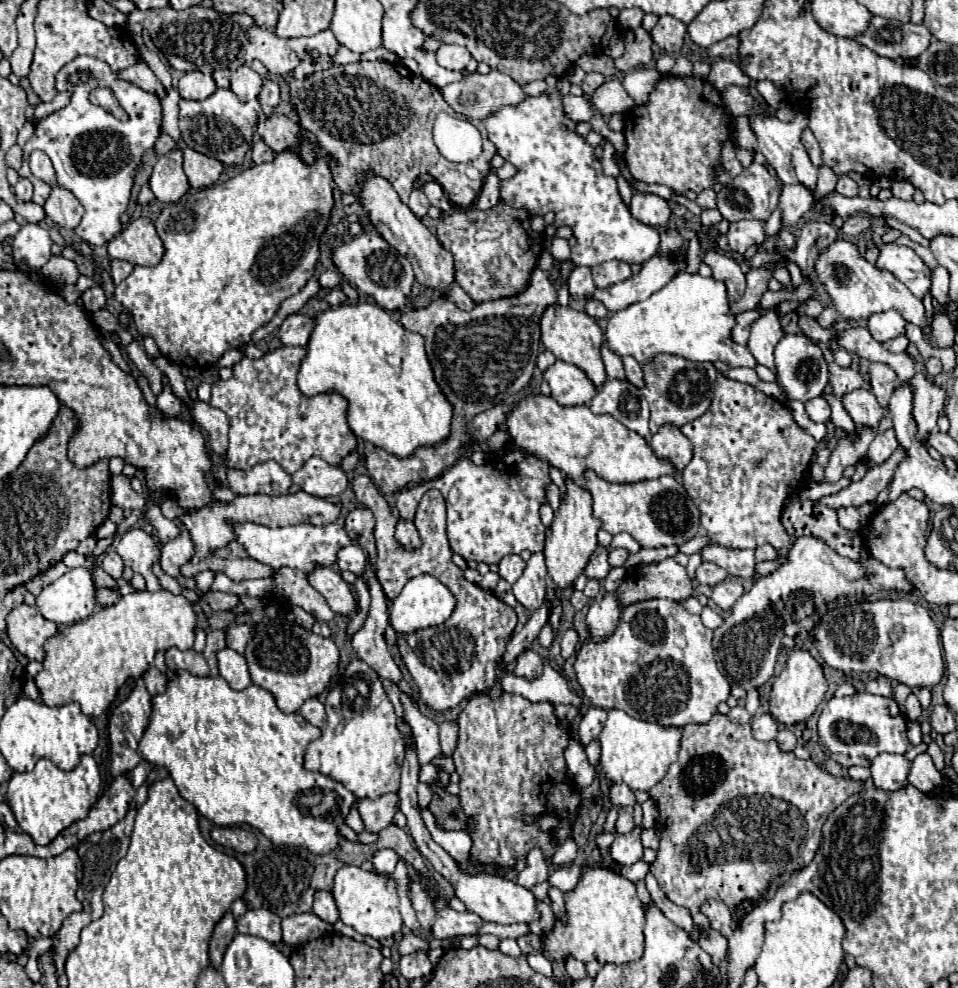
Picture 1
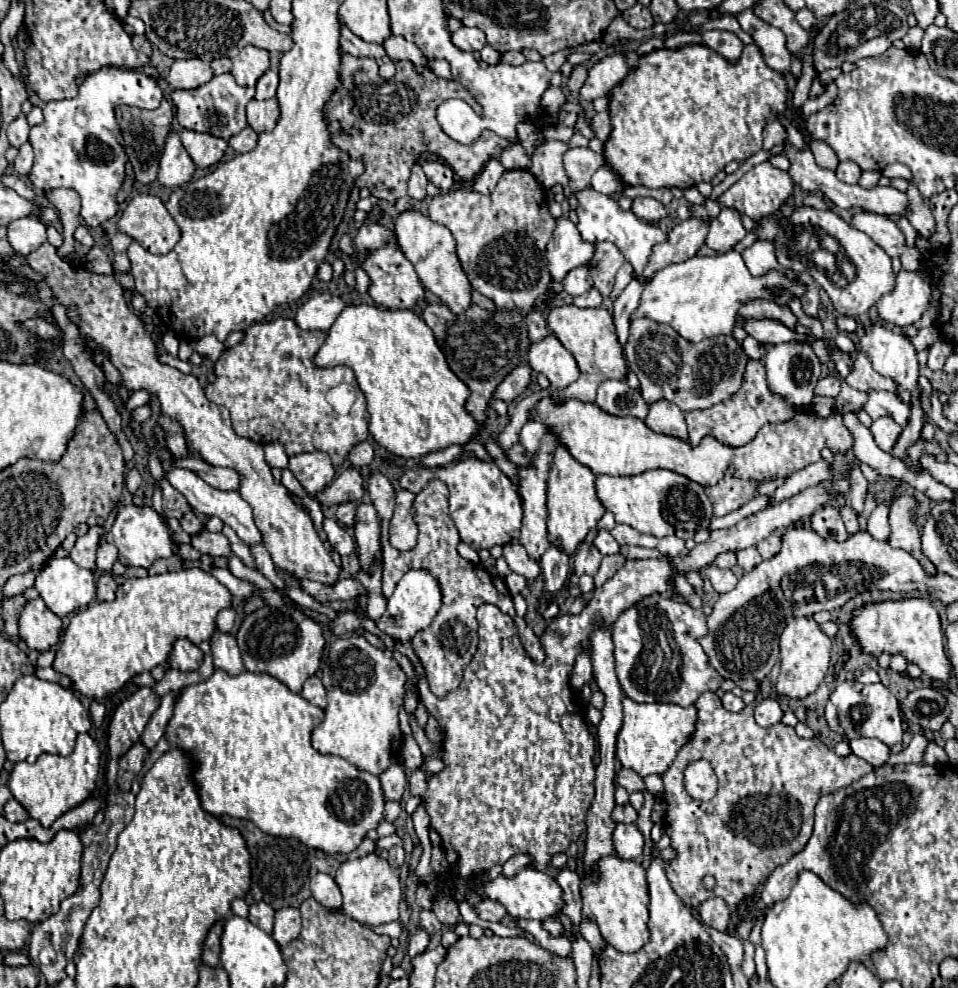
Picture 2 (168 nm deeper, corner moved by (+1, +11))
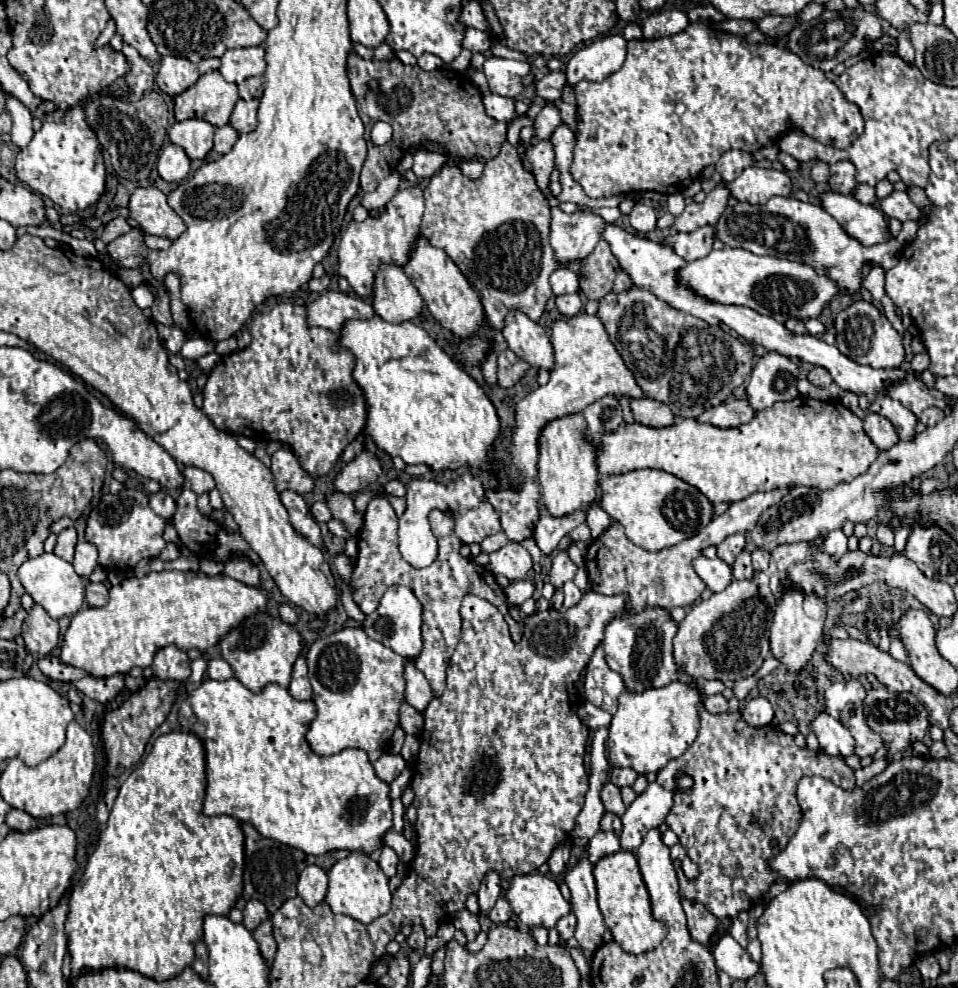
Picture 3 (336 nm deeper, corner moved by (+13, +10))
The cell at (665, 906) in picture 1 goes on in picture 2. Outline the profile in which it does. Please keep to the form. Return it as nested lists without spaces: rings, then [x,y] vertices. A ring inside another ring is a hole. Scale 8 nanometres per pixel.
[[[708,927],[708,935],[714,939],[716,945],[720,945],[720,949],[724,951],[724,955],[728,957],[728,963],[732,967],[740,967],[742,965],[744,945],[742,945],[742,941],[738,937],[722,933],[722,931],[716,931],[716,929],[710,929],[710,927]]]

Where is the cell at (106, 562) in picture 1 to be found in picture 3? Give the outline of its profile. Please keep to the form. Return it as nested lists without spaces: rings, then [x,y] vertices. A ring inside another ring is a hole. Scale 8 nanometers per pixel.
[[[78,542],[76,556],[74,556],[74,570],[80,576],[90,576],[92,570],[98,566],[98,550],[90,542]]]

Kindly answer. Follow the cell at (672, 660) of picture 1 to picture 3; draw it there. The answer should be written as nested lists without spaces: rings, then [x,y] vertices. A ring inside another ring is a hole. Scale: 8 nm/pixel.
[[[654,606],[642,612],[616,616],[604,630],[604,654],[610,670],[624,678],[628,692],[644,692],[650,688],[662,688],[672,682],[684,682],[696,688],[696,680],[688,676],[672,656],[672,638],[678,632],[678,622],[670,616],[670,610]]]

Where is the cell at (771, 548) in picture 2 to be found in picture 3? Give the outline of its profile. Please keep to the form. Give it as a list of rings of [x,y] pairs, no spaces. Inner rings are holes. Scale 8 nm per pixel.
[[[756,548],[752,552],[752,566],[754,566],[754,570],[766,570],[768,568],[768,560],[770,560],[770,552],[766,552],[762,548]]]

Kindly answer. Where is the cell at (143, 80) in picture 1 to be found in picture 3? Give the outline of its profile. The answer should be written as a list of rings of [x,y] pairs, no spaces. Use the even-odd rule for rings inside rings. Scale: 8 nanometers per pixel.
[[[218,70],[198,78],[194,86],[174,96],[174,118],[178,122],[200,118],[220,128],[226,126],[234,104],[238,102],[238,88],[222,78]]]

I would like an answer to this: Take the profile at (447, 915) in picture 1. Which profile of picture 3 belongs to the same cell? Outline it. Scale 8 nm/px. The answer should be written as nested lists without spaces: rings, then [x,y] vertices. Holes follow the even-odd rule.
[[[500,896],[498,898],[498,902],[496,902],[496,906],[490,910],[490,914],[488,914],[488,918],[494,922],[494,924],[504,924],[504,922],[508,922],[510,920],[510,906],[508,906],[508,902]]]

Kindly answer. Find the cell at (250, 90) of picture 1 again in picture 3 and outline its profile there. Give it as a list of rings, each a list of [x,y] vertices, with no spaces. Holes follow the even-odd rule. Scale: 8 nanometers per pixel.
[[[262,46],[226,50],[226,54],[220,60],[222,60],[220,74],[234,84],[240,84],[250,76],[260,76],[266,70]]]

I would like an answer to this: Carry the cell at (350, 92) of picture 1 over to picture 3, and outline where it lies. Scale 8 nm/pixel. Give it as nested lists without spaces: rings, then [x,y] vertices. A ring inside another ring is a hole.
[[[350,54],[346,72],[366,136],[376,120],[388,122],[394,128],[394,136],[388,144],[374,146],[368,142],[368,156],[360,174],[360,188],[364,192],[376,190],[376,186],[396,170],[406,152],[426,142],[440,144],[448,156],[460,160],[496,158],[500,146],[506,142],[506,124],[496,122],[482,110],[480,90],[470,82],[470,78],[464,78],[464,74],[458,74],[456,70],[440,68],[434,72],[424,72],[418,66],[404,66],[396,58],[382,62],[378,60],[372,66],[372,62],[366,62],[358,54]],[[370,80],[378,80],[378,92],[368,86]]]

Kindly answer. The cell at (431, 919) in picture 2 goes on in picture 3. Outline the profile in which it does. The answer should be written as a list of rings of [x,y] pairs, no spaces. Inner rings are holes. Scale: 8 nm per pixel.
[[[414,924],[414,926],[412,926],[412,934],[408,936],[406,942],[408,942],[410,948],[414,948],[414,950],[424,950],[424,946],[426,946],[426,934],[424,934],[424,928],[422,928],[420,924]]]

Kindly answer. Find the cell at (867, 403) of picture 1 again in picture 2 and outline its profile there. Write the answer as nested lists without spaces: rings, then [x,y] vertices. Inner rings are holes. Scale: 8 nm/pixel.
[[[870,391],[870,397],[864,409],[868,411],[872,419],[878,419],[882,415],[894,417],[894,421],[902,427],[906,427],[910,419],[910,405],[904,403],[896,393],[890,393],[890,391]]]

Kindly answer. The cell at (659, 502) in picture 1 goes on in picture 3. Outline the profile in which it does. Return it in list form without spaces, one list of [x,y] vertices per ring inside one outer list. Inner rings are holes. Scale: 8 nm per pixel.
[[[632,470],[618,476],[604,476],[598,480],[600,508],[616,522],[620,522],[628,538],[644,550],[662,550],[674,546],[712,520],[712,502],[694,486],[662,470]]]

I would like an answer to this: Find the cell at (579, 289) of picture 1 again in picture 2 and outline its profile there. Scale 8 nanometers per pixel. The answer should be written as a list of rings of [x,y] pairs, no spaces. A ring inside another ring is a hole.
[[[586,265],[572,269],[566,277],[564,277],[564,291],[570,293],[572,297],[586,293],[592,287],[592,277]]]

